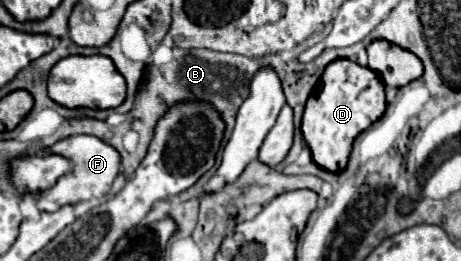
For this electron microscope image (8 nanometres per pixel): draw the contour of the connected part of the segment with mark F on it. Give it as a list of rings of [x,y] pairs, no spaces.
[[[70,136],[56,142],[52,148],[48,148],[48,152],[64,152],[64,156],[72,160],[72,176],[62,176],[56,188],[50,188],[48,192],[44,192],[44,196],[40,196],[38,208],[44,212],[56,212],[66,204],[76,206],[78,202],[90,198],[102,198],[110,192],[112,182],[120,174],[120,152],[96,136]]]

